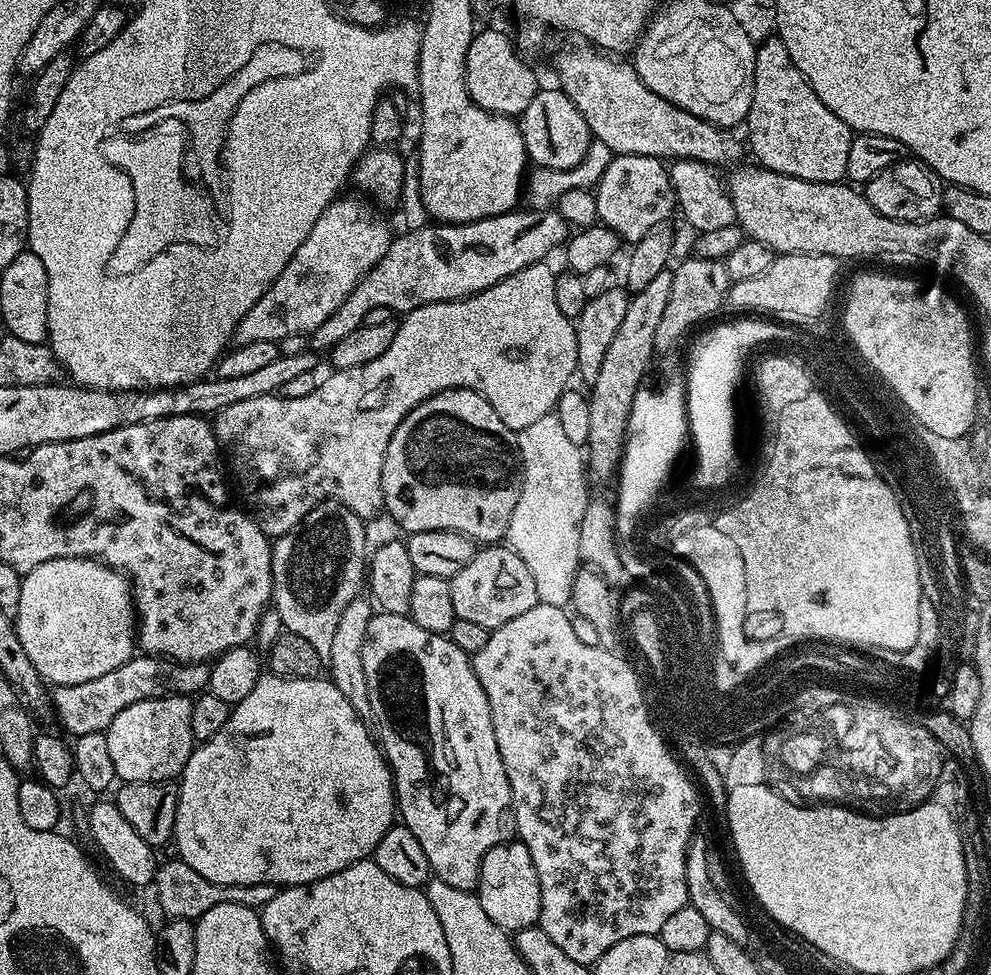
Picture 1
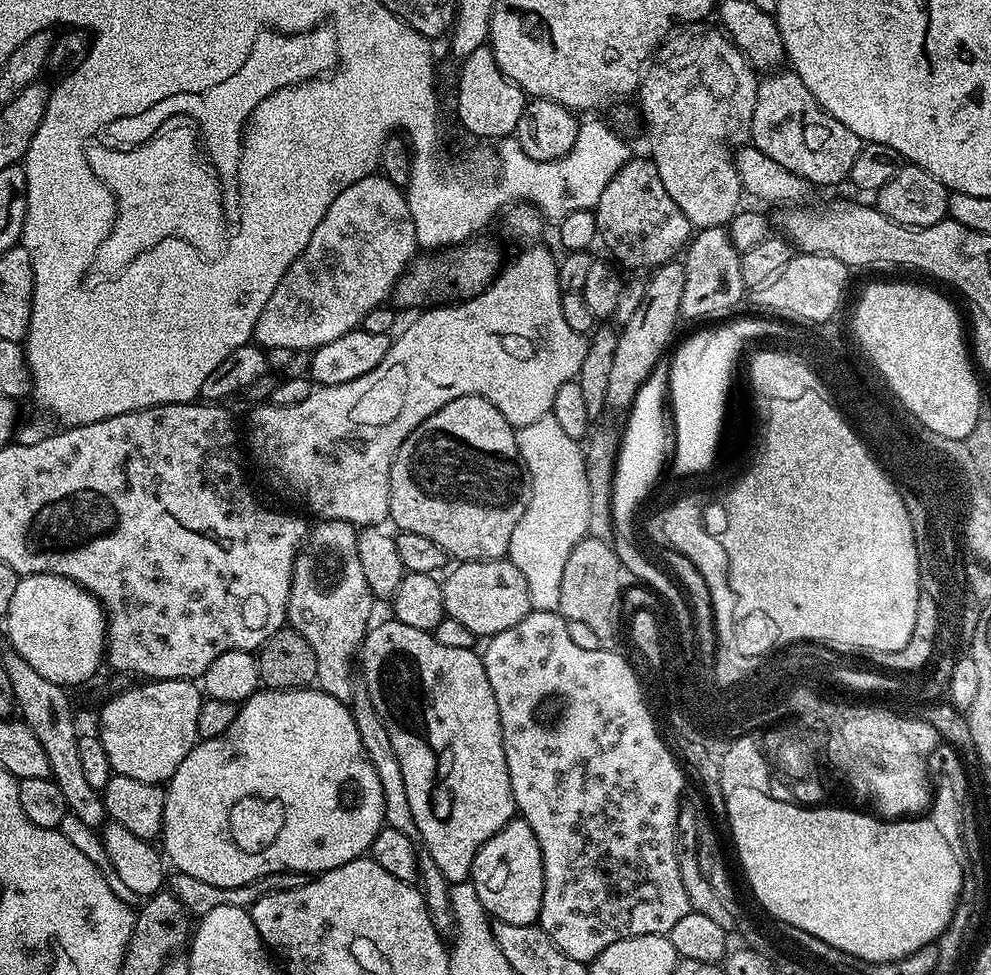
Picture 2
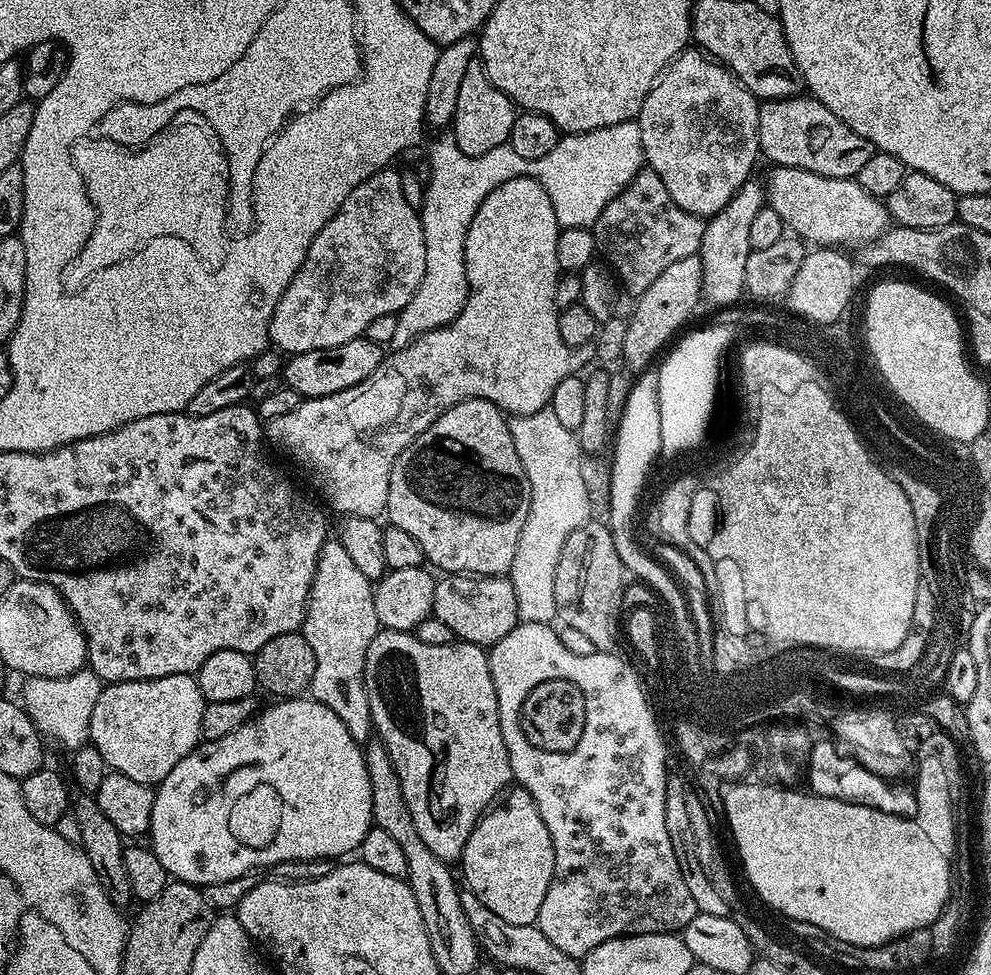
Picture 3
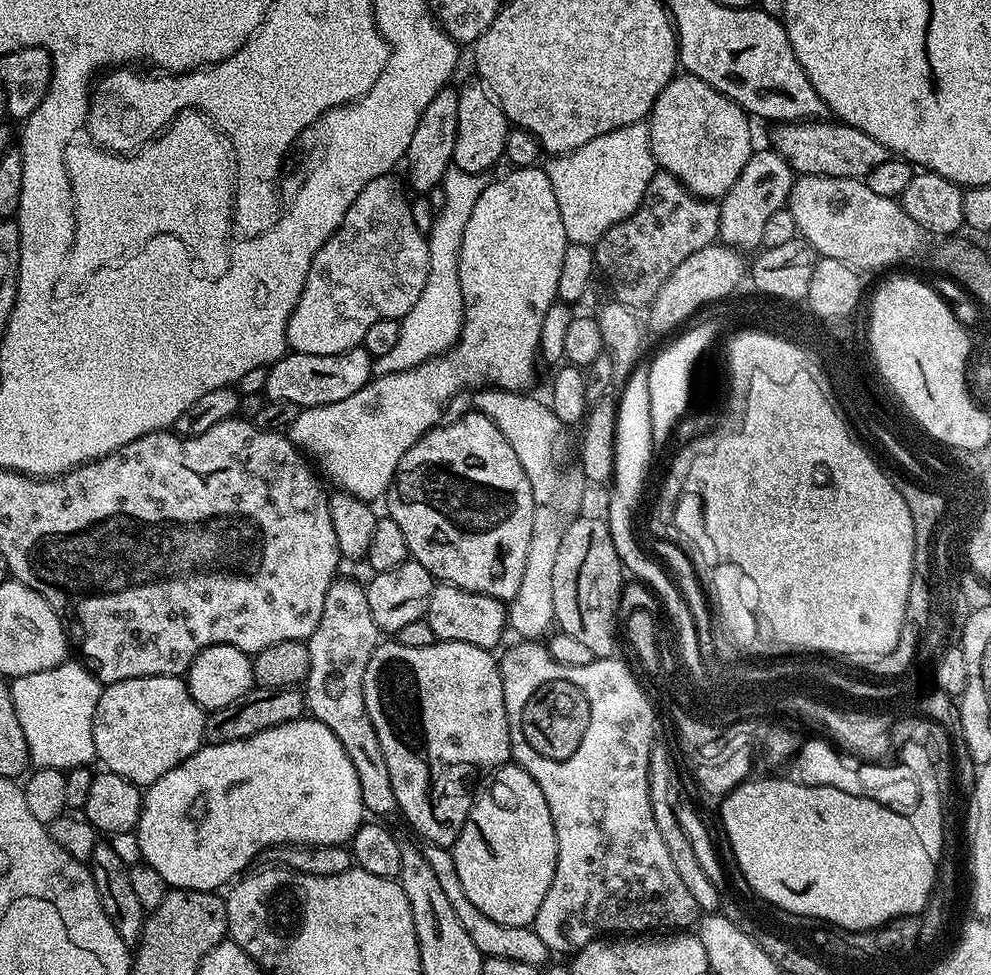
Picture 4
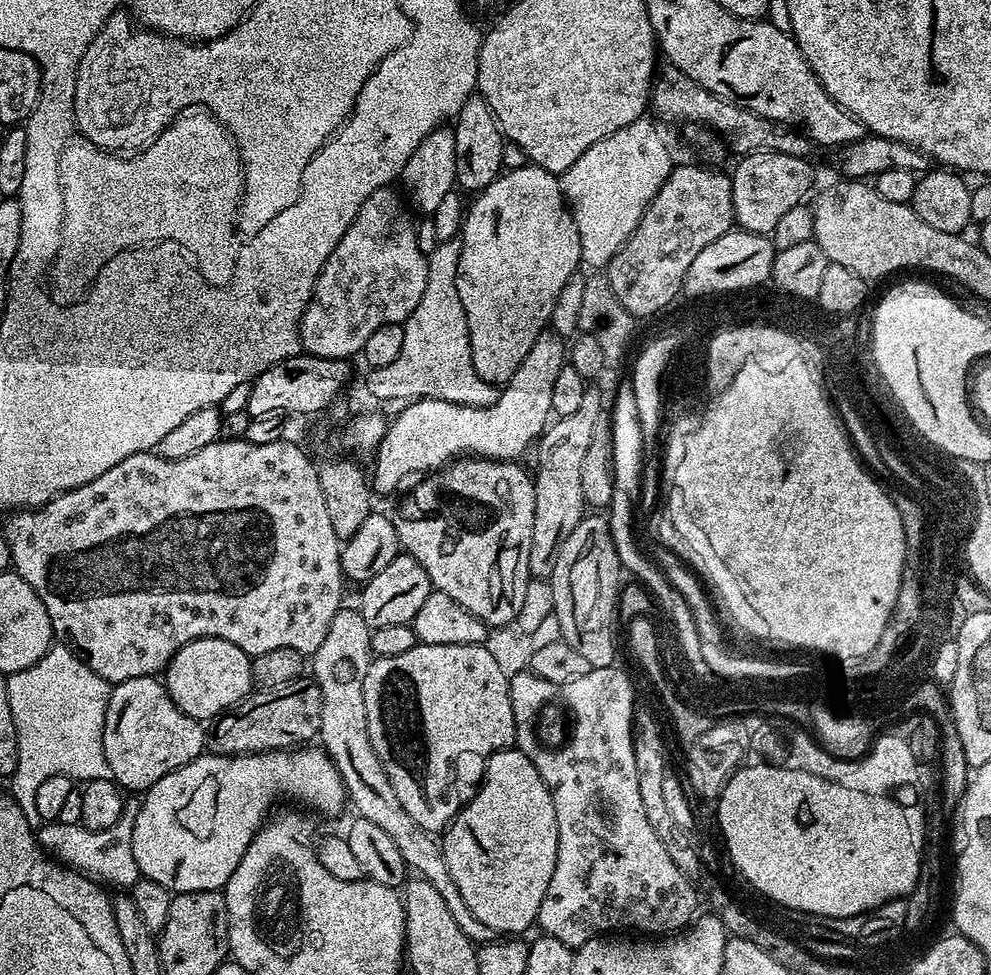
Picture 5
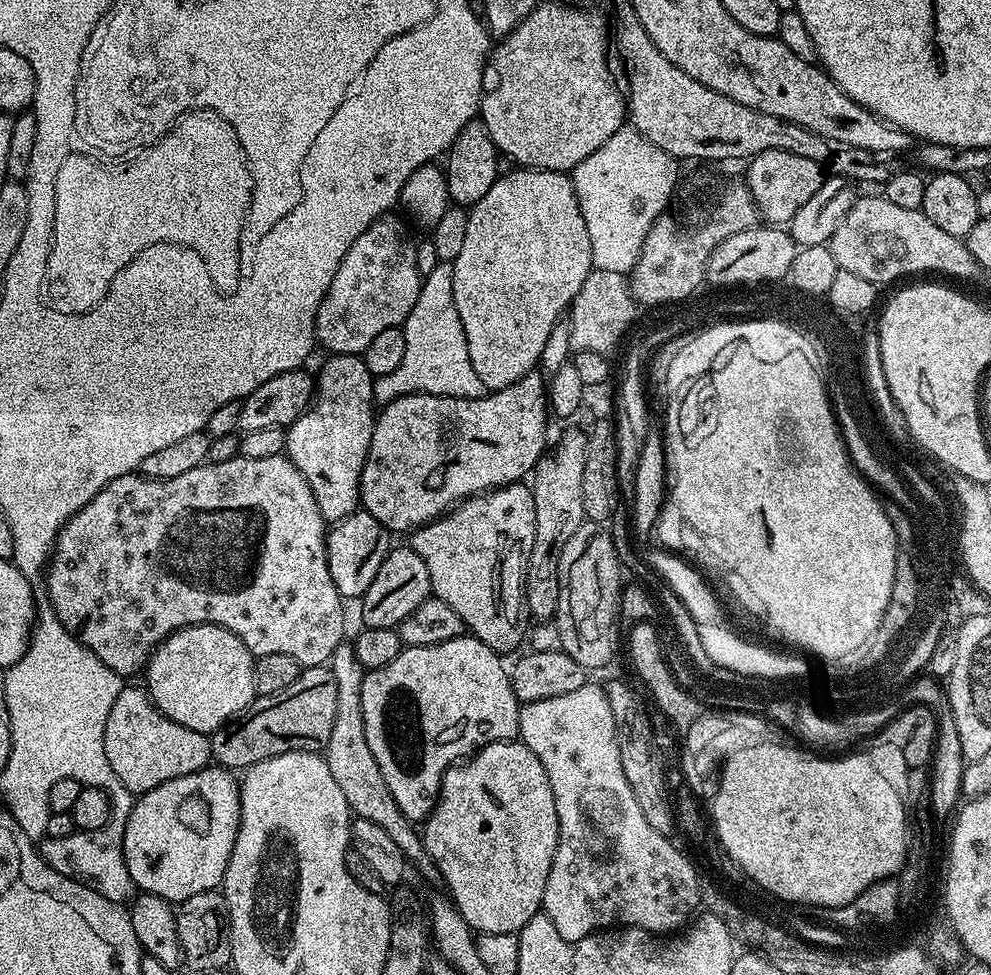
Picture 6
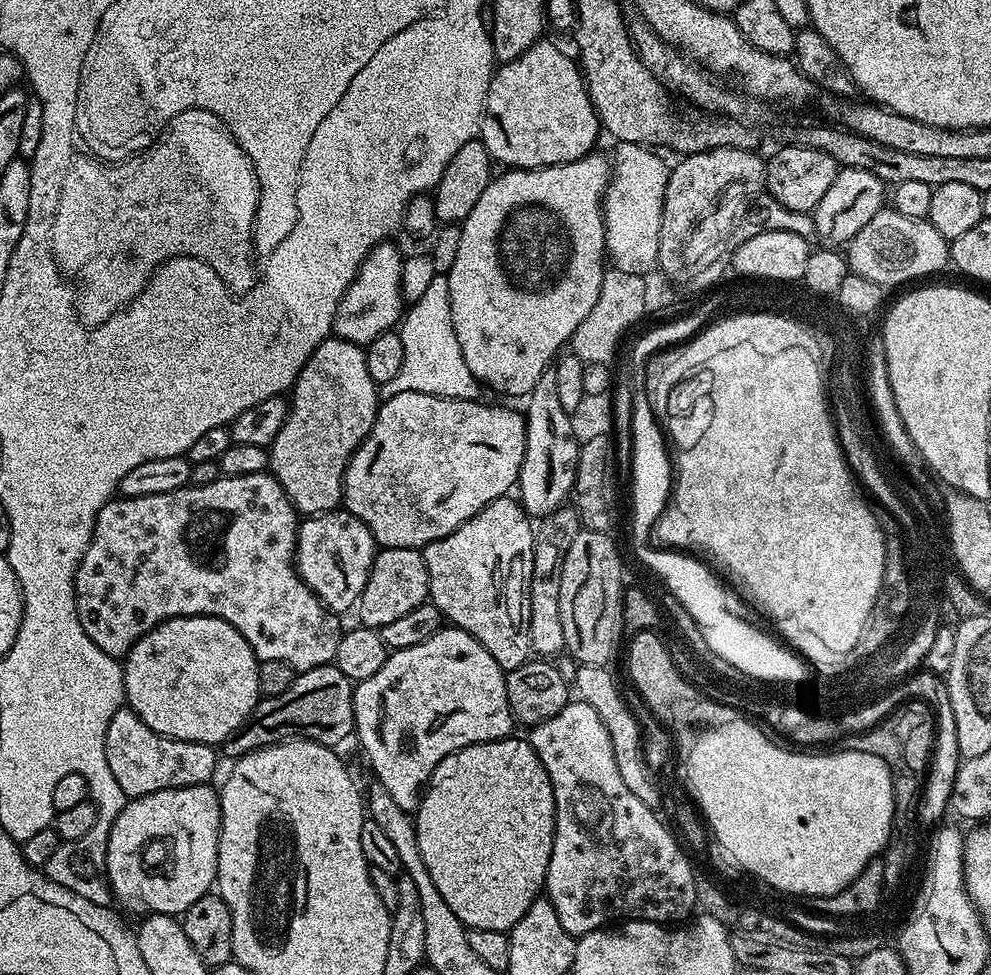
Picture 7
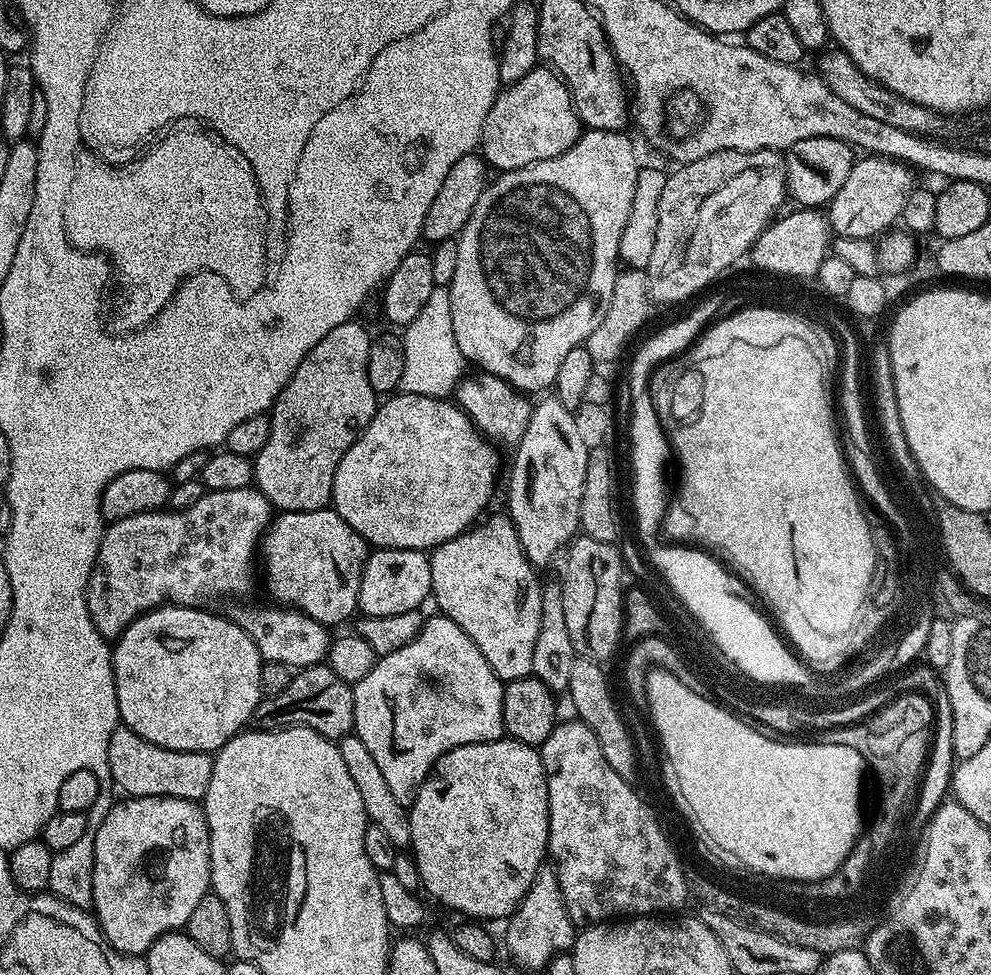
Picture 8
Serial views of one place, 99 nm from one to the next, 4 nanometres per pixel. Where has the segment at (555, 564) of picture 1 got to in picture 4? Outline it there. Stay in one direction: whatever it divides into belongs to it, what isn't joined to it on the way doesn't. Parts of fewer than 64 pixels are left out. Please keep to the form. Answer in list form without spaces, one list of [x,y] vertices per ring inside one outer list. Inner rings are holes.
[[[501,388],[477,389],[473,393],[472,406],[475,411],[490,418],[498,426],[498,430],[502,430],[502,434],[506,434],[506,442],[514,446],[514,454],[518,454],[518,462],[522,462],[526,478],[530,478],[536,503],[534,530],[530,538],[530,550],[526,550],[526,570],[522,570],[522,586],[518,586],[518,594],[515,600],[507,605],[507,609],[508,628],[520,635],[517,637],[536,642],[553,627],[556,619],[554,561],[558,559],[558,546],[562,546],[565,528],[579,513],[579,500],[582,498],[585,479],[576,470],[566,473],[564,477],[556,473],[556,443],[559,442],[562,431],[560,419],[545,401],[543,404],[528,395]]]

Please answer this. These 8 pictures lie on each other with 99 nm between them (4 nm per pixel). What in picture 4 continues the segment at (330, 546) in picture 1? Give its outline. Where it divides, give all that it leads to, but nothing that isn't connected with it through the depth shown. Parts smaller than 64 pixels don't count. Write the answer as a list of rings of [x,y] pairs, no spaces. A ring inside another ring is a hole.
[[[333,580],[330,590],[326,590],[322,618],[314,634],[306,641],[310,650],[310,674],[303,694],[307,711],[334,730],[334,738],[338,738],[342,750],[350,754],[350,762],[354,762],[354,771],[358,774],[358,786],[362,786],[362,802],[376,818],[397,811],[394,786],[390,786],[390,770],[386,770],[386,757],[382,755],[378,734],[374,734],[370,714],[364,708],[366,666],[381,640],[380,627],[374,622],[374,614],[370,614],[365,585],[356,580]]]

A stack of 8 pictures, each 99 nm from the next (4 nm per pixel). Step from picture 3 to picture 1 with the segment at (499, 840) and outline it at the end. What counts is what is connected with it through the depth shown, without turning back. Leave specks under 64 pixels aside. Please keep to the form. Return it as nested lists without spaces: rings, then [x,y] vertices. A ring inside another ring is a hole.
[[[513,838],[506,844],[494,846],[482,858],[480,867],[480,883],[478,895],[482,902],[482,910],[499,928],[509,934],[522,931],[523,928],[534,928],[540,922],[540,883],[538,870],[534,870],[534,858],[530,858],[530,850],[520,839]]]

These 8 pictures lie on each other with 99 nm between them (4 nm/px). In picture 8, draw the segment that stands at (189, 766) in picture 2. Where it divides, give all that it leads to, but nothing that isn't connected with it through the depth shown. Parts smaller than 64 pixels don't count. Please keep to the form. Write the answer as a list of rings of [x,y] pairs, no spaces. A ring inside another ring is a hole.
[[[146,796],[143,798],[124,798],[113,803],[110,814],[106,814],[106,818],[102,822],[102,826],[98,826],[94,830],[94,886],[92,887],[92,906],[91,911],[96,917],[96,923],[99,924],[100,929],[104,932],[104,936],[108,939],[109,944],[115,952],[121,952],[123,956],[139,956],[143,957],[150,950],[150,946],[159,936],[165,936],[167,932],[178,932],[188,927],[188,919],[194,910],[194,906],[198,906],[198,902],[202,902],[202,898],[209,895],[210,885],[212,882],[212,867],[210,866],[210,838],[208,837],[208,823],[204,817],[203,807],[194,806],[193,801],[183,800],[182,798],[170,798],[169,796]]]

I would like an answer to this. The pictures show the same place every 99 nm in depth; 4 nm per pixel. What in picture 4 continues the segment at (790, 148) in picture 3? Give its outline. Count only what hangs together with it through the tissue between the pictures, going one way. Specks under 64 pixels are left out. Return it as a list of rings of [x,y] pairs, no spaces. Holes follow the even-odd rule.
[[[828,118],[780,122],[773,128],[776,129],[772,132],[771,147],[786,158],[796,174],[866,178],[874,166],[890,159],[888,148],[882,146],[878,138],[870,138],[870,134],[862,134],[862,130]]]

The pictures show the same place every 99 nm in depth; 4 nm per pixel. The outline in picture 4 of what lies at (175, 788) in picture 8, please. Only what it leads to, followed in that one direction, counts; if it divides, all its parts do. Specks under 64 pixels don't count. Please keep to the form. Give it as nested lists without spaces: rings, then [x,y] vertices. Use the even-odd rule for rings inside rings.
[[[180,676],[126,678],[101,687],[92,731],[96,760],[107,771],[135,784],[158,782],[174,766],[191,760],[205,743],[205,715]]]

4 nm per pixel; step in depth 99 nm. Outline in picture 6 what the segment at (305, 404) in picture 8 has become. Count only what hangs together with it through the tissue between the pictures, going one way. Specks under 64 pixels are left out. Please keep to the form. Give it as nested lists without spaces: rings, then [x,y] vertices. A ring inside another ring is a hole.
[[[332,354],[327,358],[329,360],[320,368],[320,377],[315,377],[311,404],[286,429],[286,455],[302,470],[306,482],[310,482],[314,502],[318,502],[324,521],[333,525],[361,507],[362,466],[370,450],[377,413],[372,412],[374,377],[366,370],[363,355]]]

